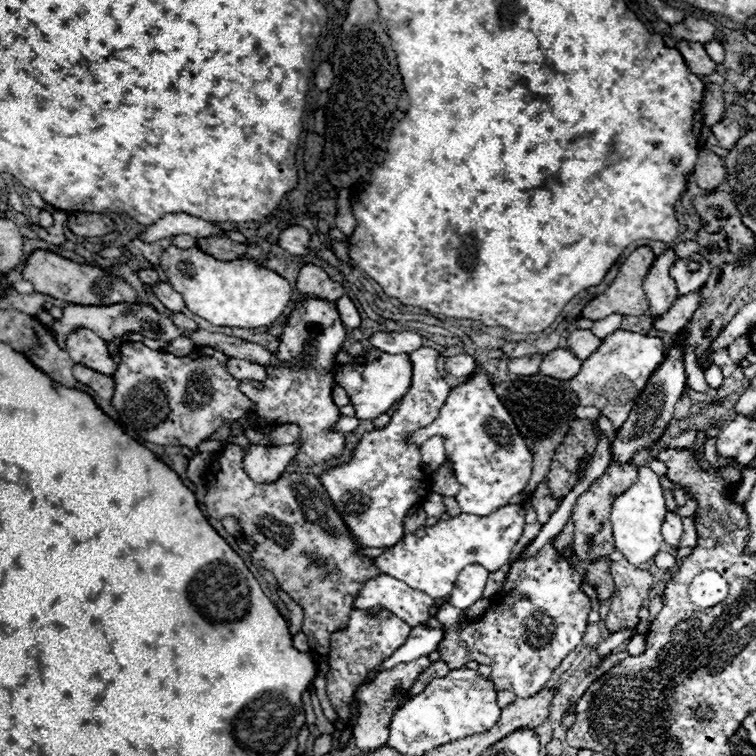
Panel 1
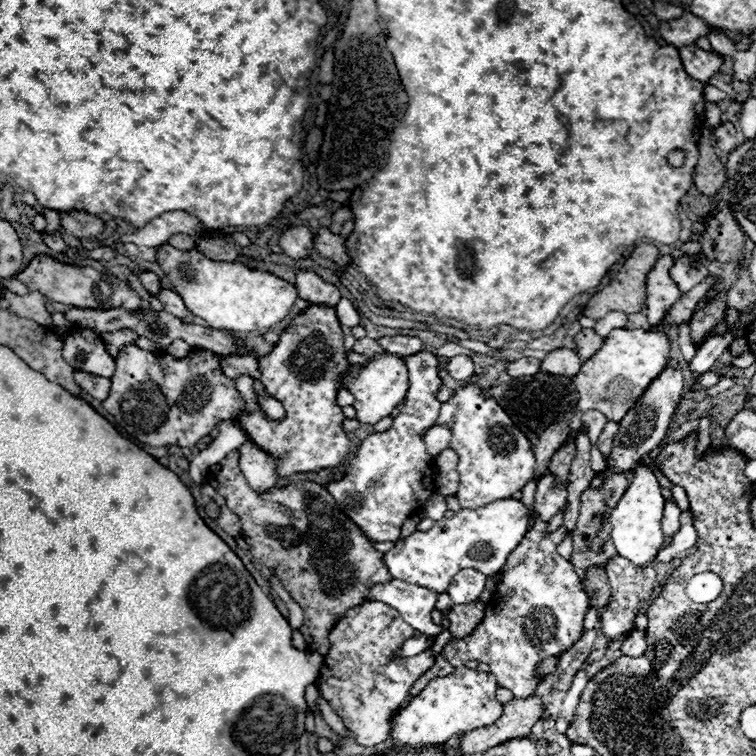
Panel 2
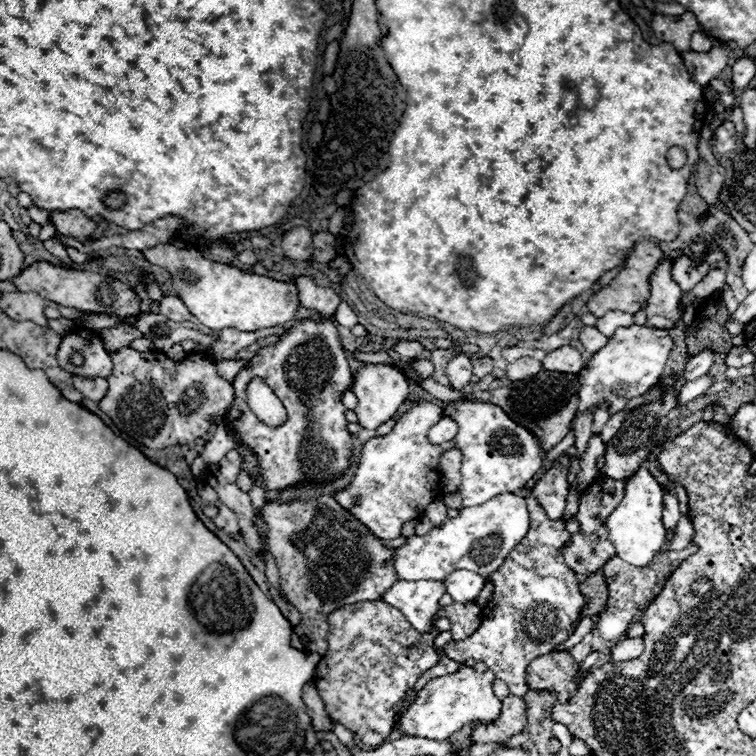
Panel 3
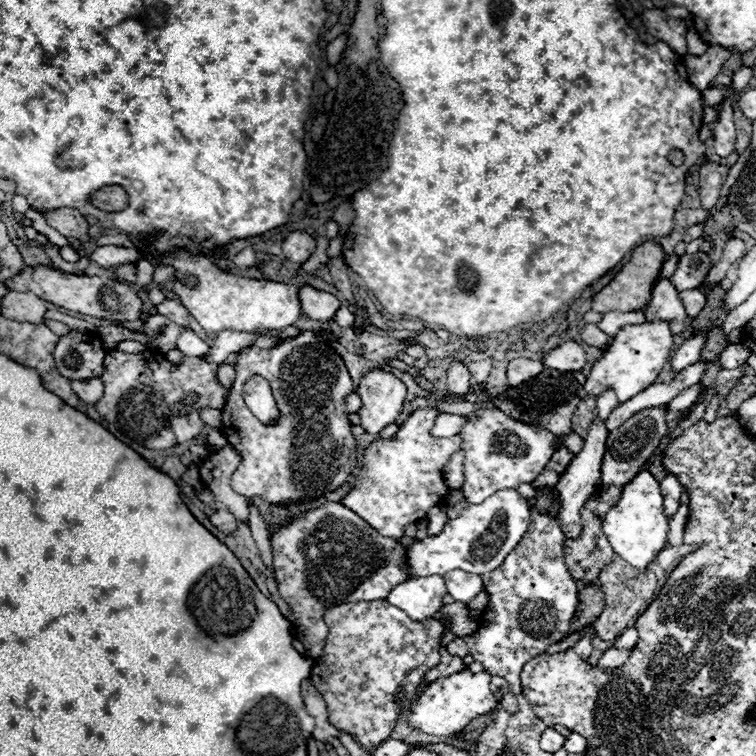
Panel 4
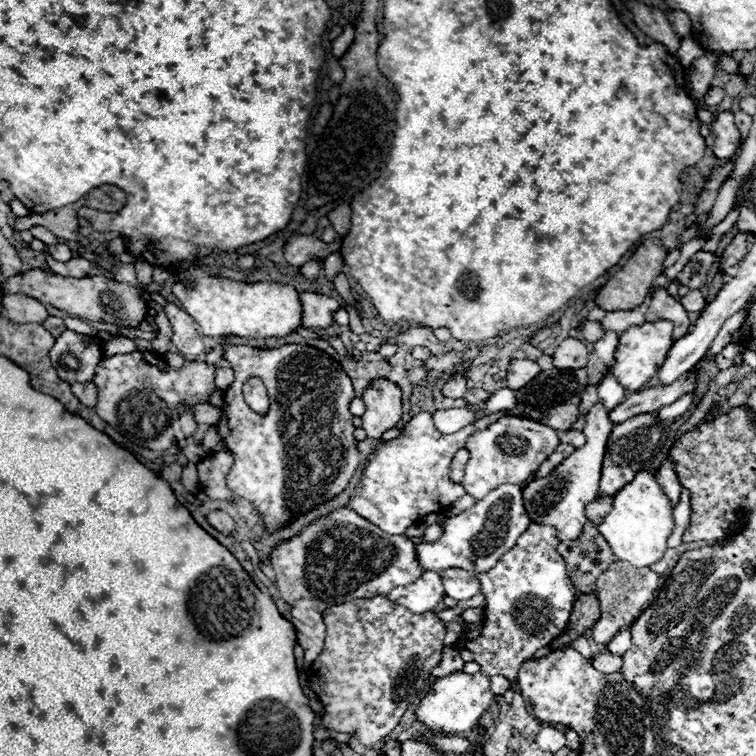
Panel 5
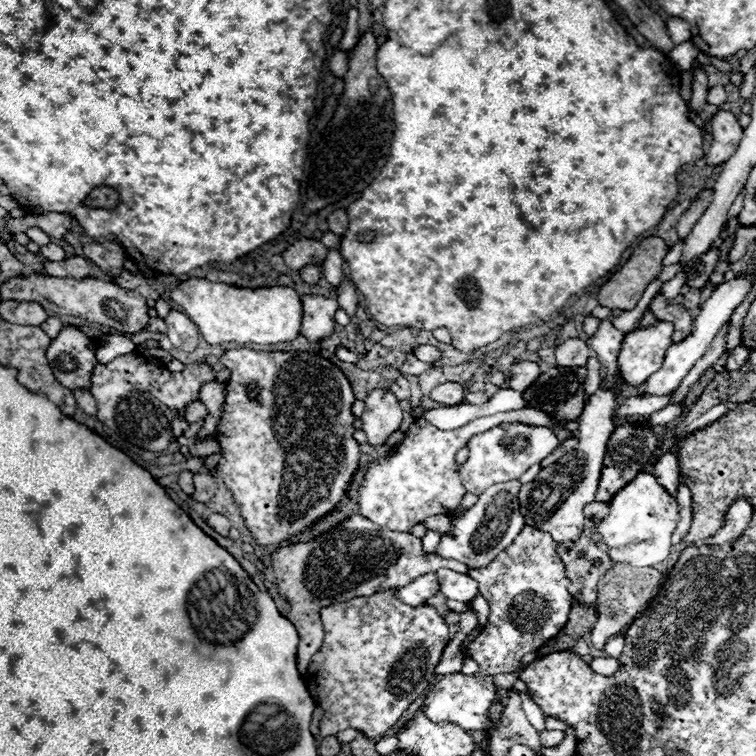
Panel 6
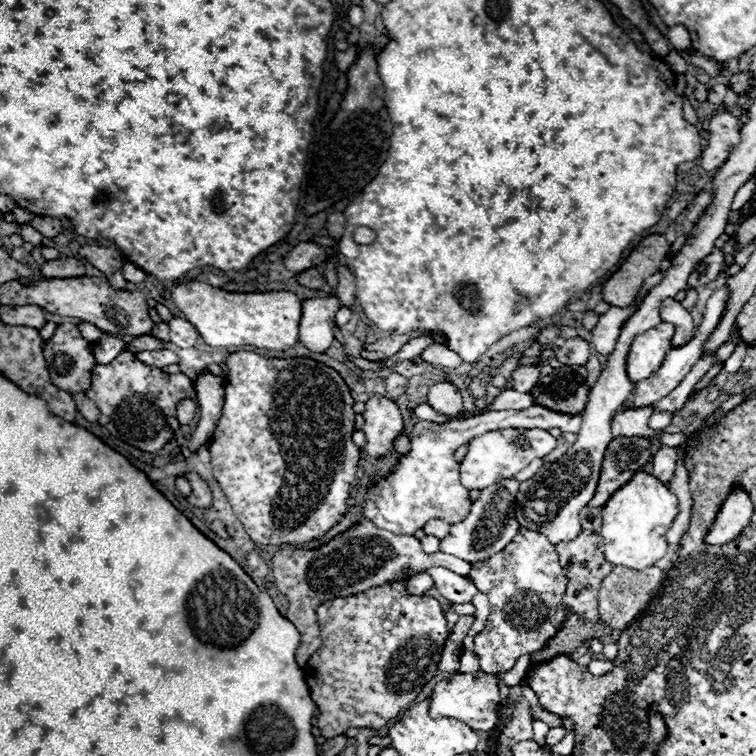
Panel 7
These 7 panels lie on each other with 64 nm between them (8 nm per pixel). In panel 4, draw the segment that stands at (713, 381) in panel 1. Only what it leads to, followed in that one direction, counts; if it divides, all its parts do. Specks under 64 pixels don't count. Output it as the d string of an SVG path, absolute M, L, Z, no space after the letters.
M694 384L692 388L688 388L688 390L682 390L678 396L676 396L676 400L672 400L670 404L668 404L668 412L684 412L684 410L688 410L696 400L698 400L698 396L700 396L700 392L704 390L704 384Z

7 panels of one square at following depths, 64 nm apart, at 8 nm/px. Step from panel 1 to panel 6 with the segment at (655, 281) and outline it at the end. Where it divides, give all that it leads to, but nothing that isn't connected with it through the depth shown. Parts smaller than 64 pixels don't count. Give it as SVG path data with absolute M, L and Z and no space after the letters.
M656 294L650 304L650 310L658 320L666 320L674 324L672 342L680 342L692 332L692 316L682 304L672 304L662 294Z

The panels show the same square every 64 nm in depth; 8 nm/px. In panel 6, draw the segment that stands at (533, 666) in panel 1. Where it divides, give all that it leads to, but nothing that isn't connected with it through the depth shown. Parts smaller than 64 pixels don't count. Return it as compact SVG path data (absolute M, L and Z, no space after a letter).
M524 526L512 548L500 552L488 568L470 572L478 582L480 594L490 604L484 630L468 644L468 652L478 662L482 674L512 674L518 670L524 654L542 648L568 622L572 608L572 594L568 592L570 580L564 574L564 564L556 554L556 546L548 532Z

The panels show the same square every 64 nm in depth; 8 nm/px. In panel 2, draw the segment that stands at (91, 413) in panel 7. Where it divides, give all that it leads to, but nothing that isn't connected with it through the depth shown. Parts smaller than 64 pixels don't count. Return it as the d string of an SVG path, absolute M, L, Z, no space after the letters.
M74 370L76 376L76 384L80 384L82 390L86 390L90 396L98 398L98 400L106 400L110 394L110 386L112 382L104 376L94 376L94 374L86 374L82 370Z

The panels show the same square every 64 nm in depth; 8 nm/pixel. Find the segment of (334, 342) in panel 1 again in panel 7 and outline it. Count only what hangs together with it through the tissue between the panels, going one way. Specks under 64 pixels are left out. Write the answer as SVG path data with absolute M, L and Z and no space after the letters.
M248 350L228 354L224 364L228 368L224 408L208 444L214 478L258 546L304 544L320 538L344 516L360 460L360 448L352 442L354 398L344 378L312 358L266 358Z

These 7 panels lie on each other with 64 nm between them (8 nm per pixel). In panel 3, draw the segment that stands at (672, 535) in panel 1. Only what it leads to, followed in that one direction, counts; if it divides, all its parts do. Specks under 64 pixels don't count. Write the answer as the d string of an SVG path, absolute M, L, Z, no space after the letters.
M670 482L668 492L664 492L664 512L662 512L662 520L664 520L664 528L670 532L672 528L676 528L680 518L680 508L678 508L678 498L674 496L674 482Z

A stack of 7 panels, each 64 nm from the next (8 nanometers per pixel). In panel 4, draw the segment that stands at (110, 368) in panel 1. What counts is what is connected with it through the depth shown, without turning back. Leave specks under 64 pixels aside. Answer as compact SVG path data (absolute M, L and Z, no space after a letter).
M76 330L64 334L54 350L56 368L70 380L100 378L104 374L104 358L106 350L102 340L96 334L82 334Z

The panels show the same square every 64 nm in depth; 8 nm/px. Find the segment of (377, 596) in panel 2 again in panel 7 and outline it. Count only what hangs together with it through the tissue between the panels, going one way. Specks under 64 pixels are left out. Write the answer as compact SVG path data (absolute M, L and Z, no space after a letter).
M420 574L416 578L412 578L408 584L408 594L416 596L416 594L426 594L432 586L434 586L434 580L428 576L428 574Z

